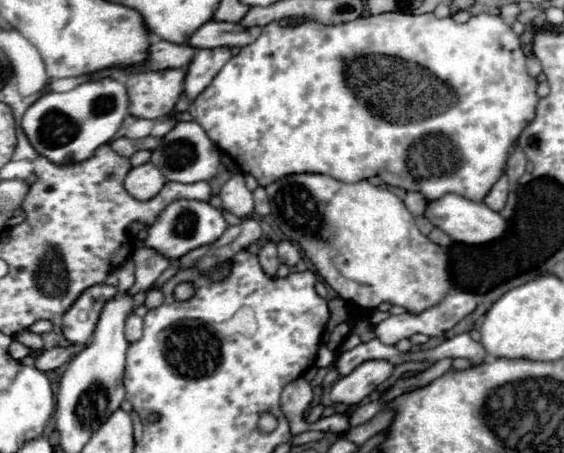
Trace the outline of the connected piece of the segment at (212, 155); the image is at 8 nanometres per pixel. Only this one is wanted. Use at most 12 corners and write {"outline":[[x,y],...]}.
{"outline":[[179,123],[151,153],[167,181],[217,175],[221,151],[195,123]]}

